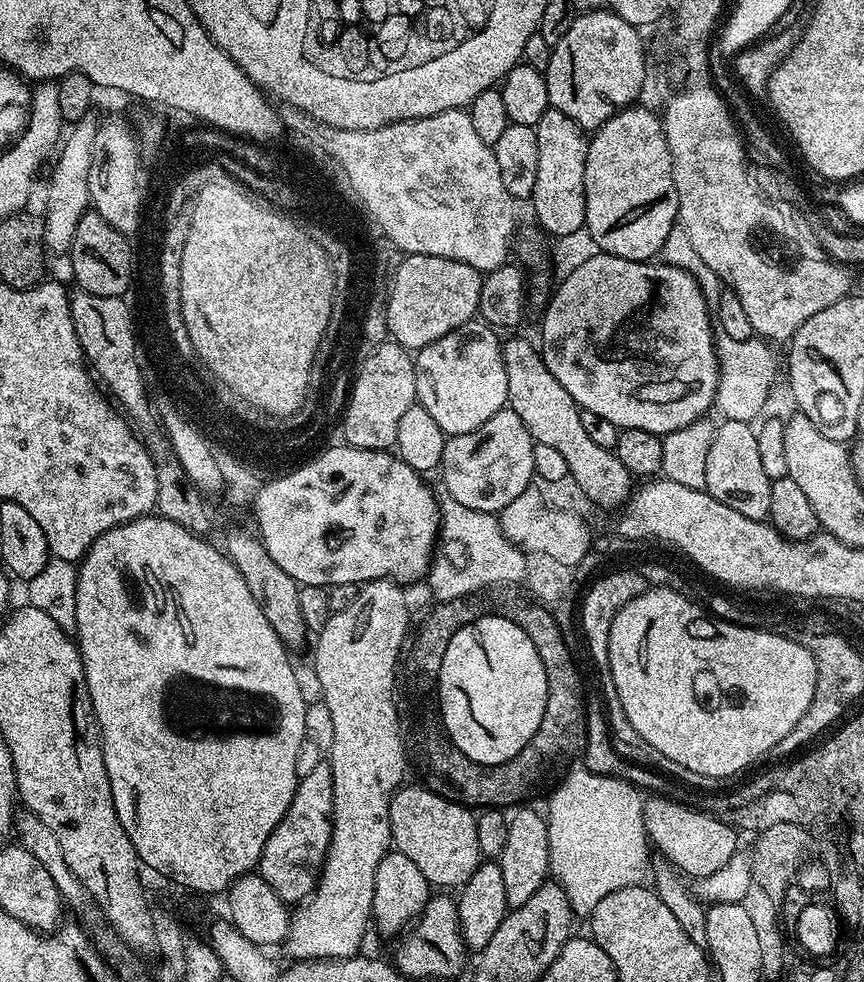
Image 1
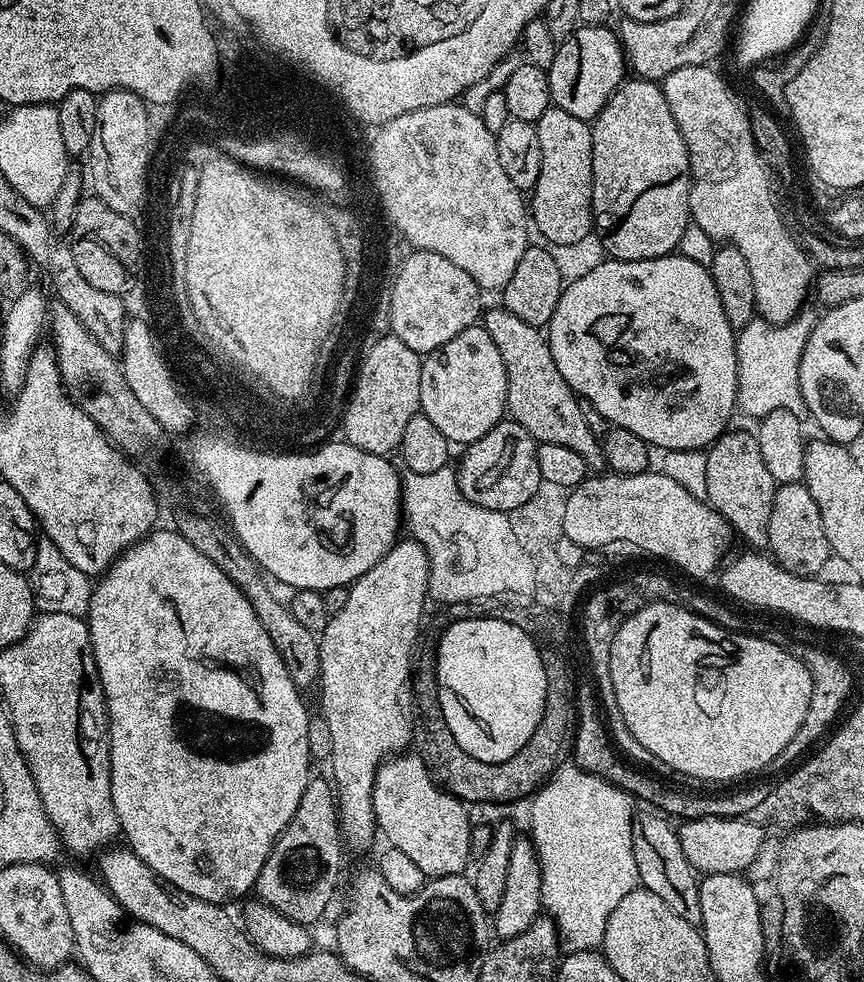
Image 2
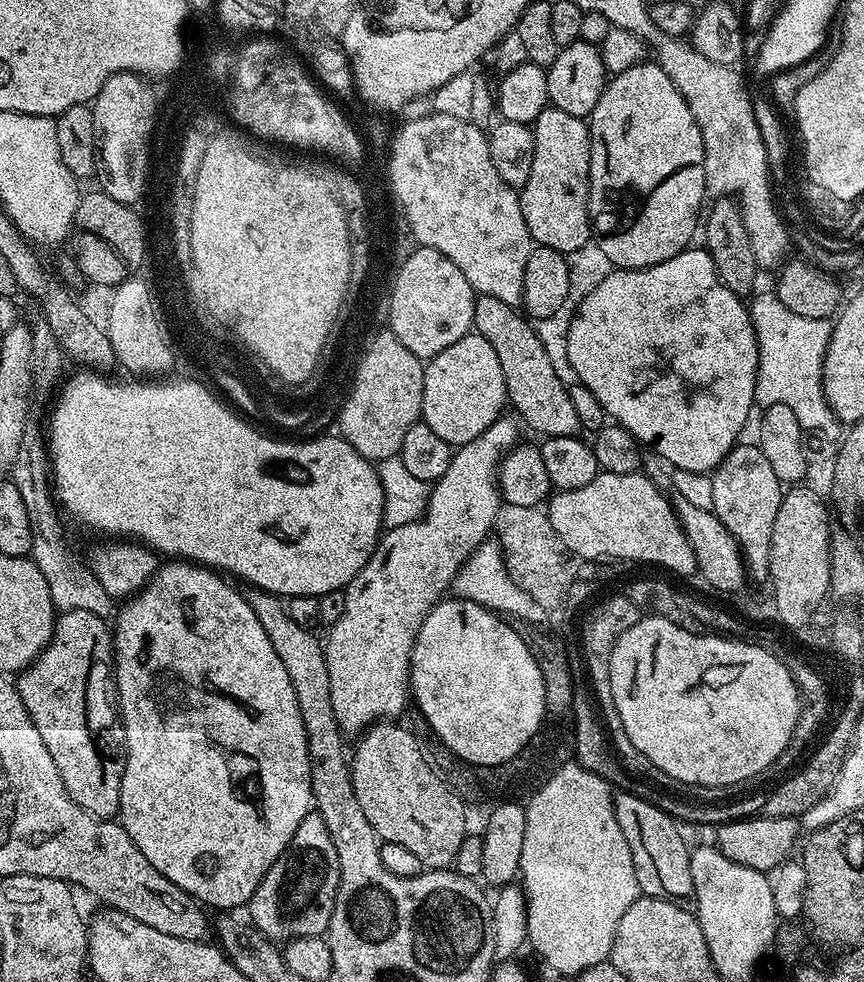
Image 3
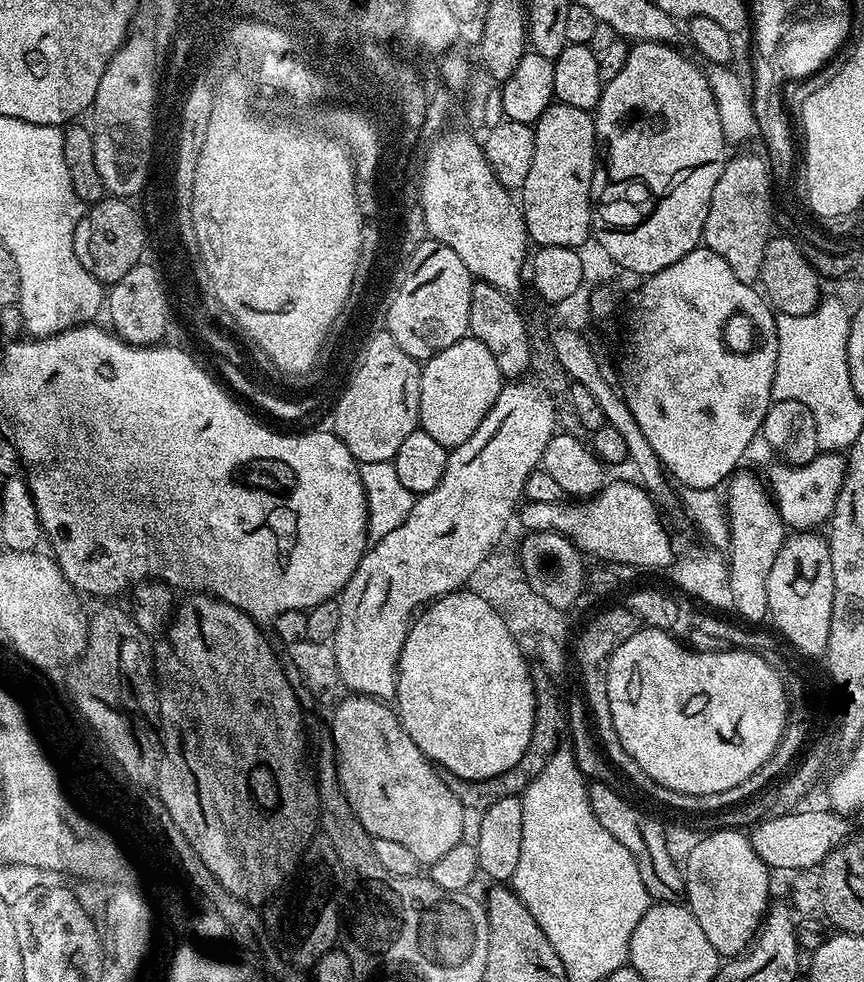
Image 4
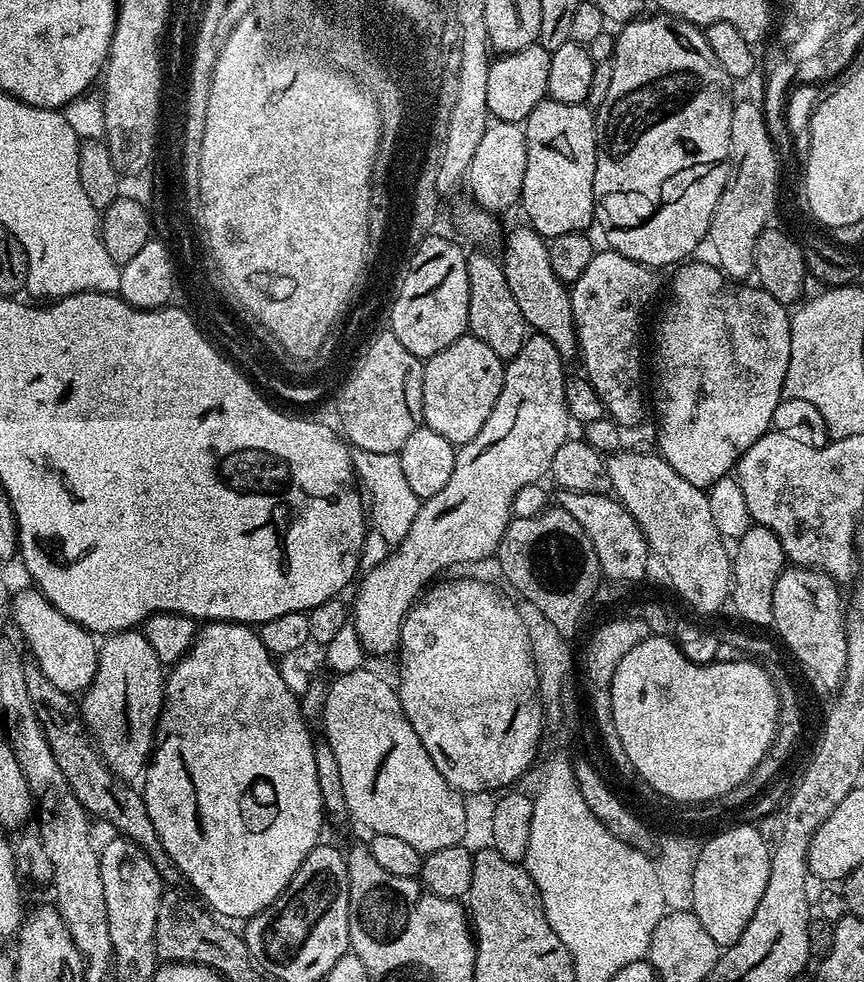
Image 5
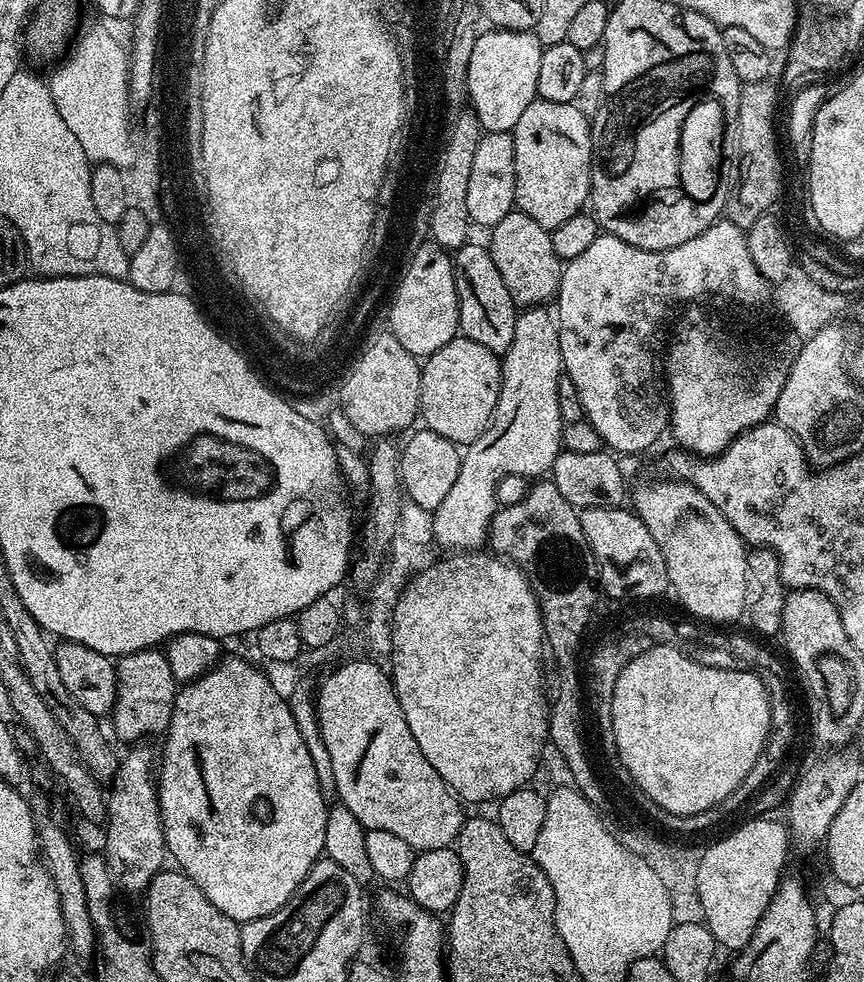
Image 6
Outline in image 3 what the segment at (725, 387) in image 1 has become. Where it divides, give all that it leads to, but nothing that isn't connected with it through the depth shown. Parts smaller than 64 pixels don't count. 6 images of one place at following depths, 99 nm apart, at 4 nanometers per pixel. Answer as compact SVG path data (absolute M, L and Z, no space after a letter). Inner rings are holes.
M770 290L760 293L753 301L751 299L749 312L759 348L756 404L763 409L774 405L789 406L807 433L820 432L830 436L838 430L838 434L840 423L828 406L823 384L825 350L832 334L831 321L795 314Z

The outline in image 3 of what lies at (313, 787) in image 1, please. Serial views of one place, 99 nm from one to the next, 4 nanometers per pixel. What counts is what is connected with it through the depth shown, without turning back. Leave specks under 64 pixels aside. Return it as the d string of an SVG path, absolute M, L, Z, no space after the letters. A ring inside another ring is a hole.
M310 811L306 814L306 818L302 818L298 830L294 830L294 838L288 843L284 853L262 878L258 890L254 890L254 894L248 899L247 907L252 908L251 923L263 936L267 936L273 942L301 940L307 936L323 937L327 933L328 923L332 917L339 881L338 850L334 850L334 842L330 842L326 822L322 822L319 812Z

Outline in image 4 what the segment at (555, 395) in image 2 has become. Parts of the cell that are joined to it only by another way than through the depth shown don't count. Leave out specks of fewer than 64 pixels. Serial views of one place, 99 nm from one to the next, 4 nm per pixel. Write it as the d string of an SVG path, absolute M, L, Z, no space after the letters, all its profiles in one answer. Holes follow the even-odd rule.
M476 282L470 294L470 322L468 330L471 339L482 342L494 354L498 362L501 377L509 381L519 380L532 364L532 340L528 337L528 328L524 325L524 316L520 313L517 301L511 296L502 294L498 286Z

